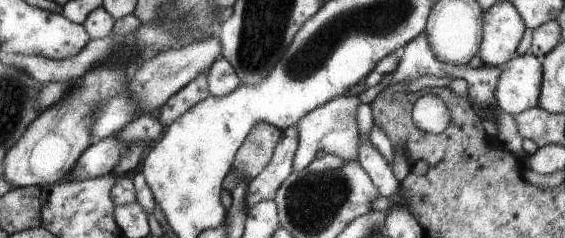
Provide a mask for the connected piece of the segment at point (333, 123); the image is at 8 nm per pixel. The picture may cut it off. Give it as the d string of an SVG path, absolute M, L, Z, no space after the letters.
M342 96L316 107L298 122L298 149L294 157L293 171L300 171L315 158L318 149L334 153L344 161L358 160L358 135L356 109L361 106L358 96Z

